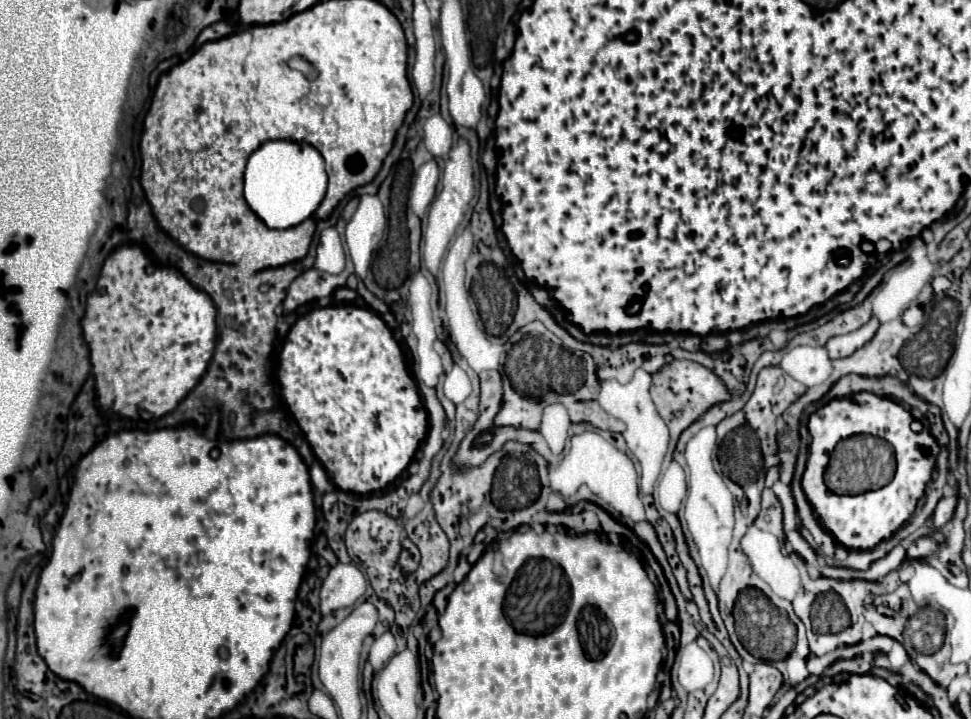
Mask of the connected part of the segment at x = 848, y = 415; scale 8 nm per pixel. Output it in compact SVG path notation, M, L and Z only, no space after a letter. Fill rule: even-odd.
M857 393L851 399L833 399L825 407L817 409L809 417L809 433L811 433L811 445L809 445L809 457L807 467L801 479L801 487L807 495L809 505L815 509L817 517L821 519L825 531L835 539L835 543L855 549L855 551L867 551L873 549L883 539L889 539L897 529L901 529L907 519L913 515L917 501L925 493L925 485L931 479L935 459L939 453L937 441L929 435L929 431L913 433L911 431L911 413L905 411L901 405L893 403L887 397L877 397L873 393ZM867 433L875 437L883 437L893 449L897 459L895 477L889 485L883 489L877 489L877 493L869 491L863 495L835 495L827 491L823 483L823 471L829 463L829 453L835 449L835 445L851 435Z

